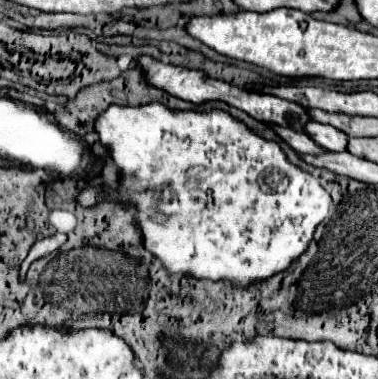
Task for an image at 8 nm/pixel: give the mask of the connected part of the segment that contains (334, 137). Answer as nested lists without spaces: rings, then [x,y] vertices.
[[[311,121],[311,123],[307,123],[305,131],[307,131],[307,135],[311,135],[311,139],[315,139],[327,151],[345,151],[347,149],[349,137],[331,125]]]

